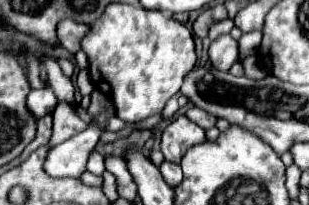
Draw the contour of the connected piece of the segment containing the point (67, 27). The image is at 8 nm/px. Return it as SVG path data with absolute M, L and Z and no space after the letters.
M69 18L61 20L57 24L57 38L59 38L61 46L67 48L71 54L75 54L75 52L81 50L79 42L81 42L81 36L85 36L85 32L89 32L89 26L79 24L75 20L69 20Z

